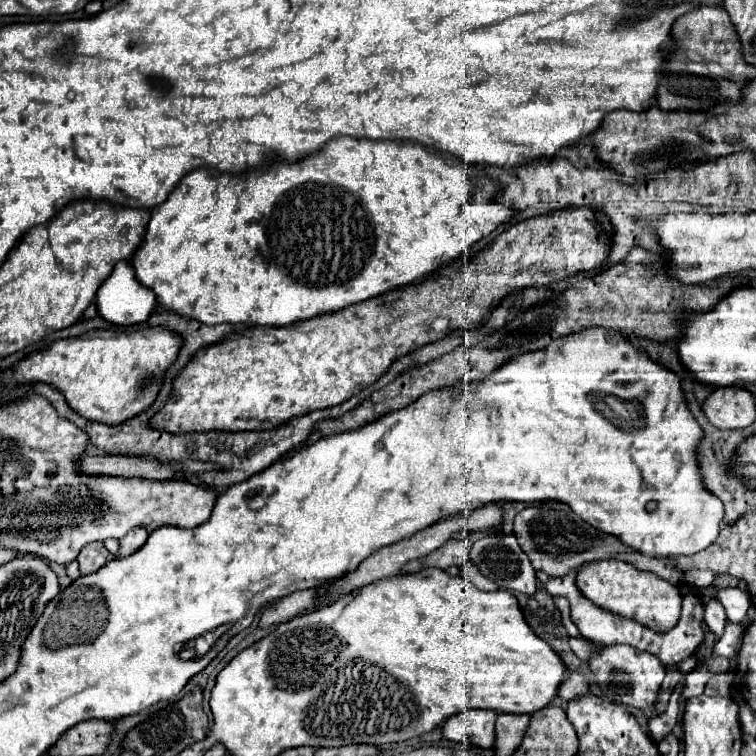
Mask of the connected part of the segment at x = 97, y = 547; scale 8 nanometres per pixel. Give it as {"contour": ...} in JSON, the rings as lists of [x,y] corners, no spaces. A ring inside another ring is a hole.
{"contour":[[[94,541],[94,543],[88,543],[86,547],[82,547],[80,555],[78,555],[78,563],[80,563],[80,573],[82,575],[88,575],[88,573],[94,573],[98,571],[100,567],[104,567],[110,559],[110,553],[108,549],[104,547],[104,543],[100,541]]]}

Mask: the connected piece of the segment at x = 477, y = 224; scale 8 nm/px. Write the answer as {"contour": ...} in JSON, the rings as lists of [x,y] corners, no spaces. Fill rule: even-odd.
{"contour":[[[336,137],[332,139],[320,153],[310,155],[298,163],[278,163],[270,169],[250,171],[244,175],[226,175],[208,167],[192,171],[182,177],[182,183],[174,187],[162,207],[154,207],[150,211],[150,221],[146,225],[146,235],[142,245],[132,255],[130,265],[136,269],[136,279],[156,293],[156,301],[178,315],[186,315],[198,319],[206,325],[218,323],[246,323],[246,325],[270,325],[284,327],[298,319],[310,319],[322,313],[334,313],[348,305],[366,301],[390,289],[408,285],[432,271],[440,265],[447,265],[453,260],[466,254],[472,243],[490,235],[496,227],[510,221],[514,215],[512,209],[504,205],[496,205],[490,199],[496,195],[498,185],[490,181],[486,175],[478,173],[474,179],[474,165],[458,165],[446,155],[436,155],[436,151],[426,149],[418,143],[404,141],[370,141],[370,139],[350,139]]]}

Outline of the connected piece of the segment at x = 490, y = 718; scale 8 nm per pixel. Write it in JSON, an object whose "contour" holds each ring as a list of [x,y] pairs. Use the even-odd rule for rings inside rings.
{"contour":[[[470,709],[452,715],[442,733],[450,741],[458,743],[472,743],[478,747],[492,747],[496,741],[496,711],[486,709]]]}

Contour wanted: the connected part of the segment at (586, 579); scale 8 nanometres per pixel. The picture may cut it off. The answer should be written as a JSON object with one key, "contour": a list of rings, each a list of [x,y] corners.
{"contour":[[[604,559],[582,565],[576,575],[576,585],[580,593],[594,605],[648,625],[654,631],[668,631],[680,617],[682,595],[678,587],[670,585],[650,571],[640,571],[632,563],[620,559]]]}

